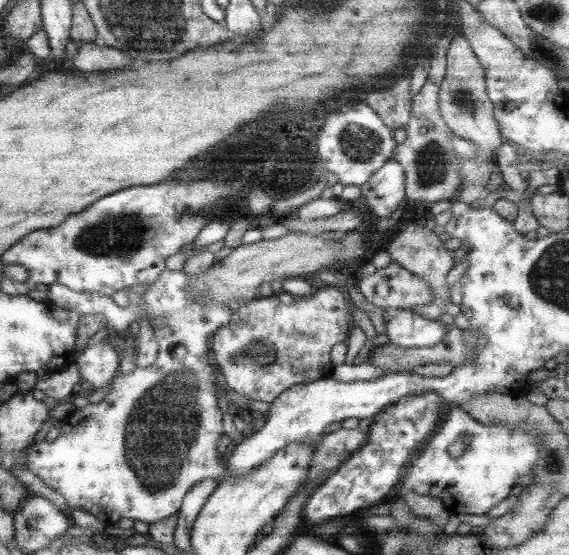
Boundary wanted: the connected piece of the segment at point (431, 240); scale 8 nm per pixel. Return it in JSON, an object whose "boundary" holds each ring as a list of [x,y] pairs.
{"boundary":[[[410,223],[406,227],[395,231],[395,236],[391,238],[386,246],[385,252],[390,256],[391,263],[395,263],[414,274],[415,277],[426,281],[426,284],[433,292],[433,302],[440,307],[450,302],[449,293],[446,291],[445,276],[454,262],[454,252],[447,252],[444,248],[444,237],[437,235],[431,230],[427,230],[423,224]]]}

